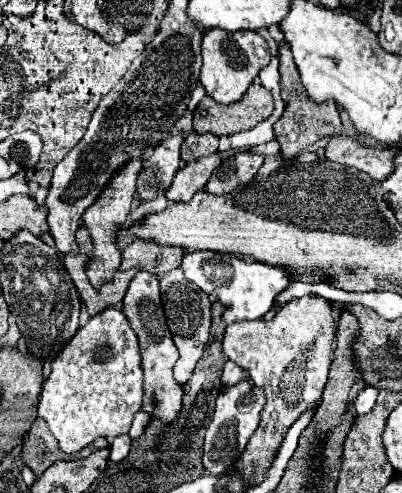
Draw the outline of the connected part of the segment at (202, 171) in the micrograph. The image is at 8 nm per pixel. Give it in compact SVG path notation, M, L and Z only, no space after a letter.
M213 153L209 157L197 159L187 163L185 167L181 167L171 183L171 187L165 191L165 197L169 201L179 201L179 203L187 203L191 201L191 197L203 189L207 185L207 179L211 177L213 169L221 163L221 155Z

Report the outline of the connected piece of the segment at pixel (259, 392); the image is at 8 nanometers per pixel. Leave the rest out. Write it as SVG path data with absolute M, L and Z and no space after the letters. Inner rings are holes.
M243 379L237 385L227 387L217 397L217 407L215 407L215 413L213 413L213 421L211 421L211 425L205 433L205 445L203 445L203 465L209 473L223 475L231 465L237 463L239 455L247 447L249 437L259 427L263 407L265 407L263 389L249 383L249 379Z

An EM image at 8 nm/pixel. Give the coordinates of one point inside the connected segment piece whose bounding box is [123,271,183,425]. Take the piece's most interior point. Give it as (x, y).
(163, 398)

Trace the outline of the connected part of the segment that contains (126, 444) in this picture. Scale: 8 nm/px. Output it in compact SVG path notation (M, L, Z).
M119 435L113 439L111 443L111 463L121 463L127 455L129 455L129 449L131 449L131 437L129 435Z

